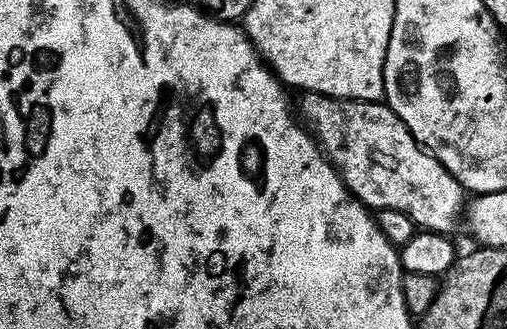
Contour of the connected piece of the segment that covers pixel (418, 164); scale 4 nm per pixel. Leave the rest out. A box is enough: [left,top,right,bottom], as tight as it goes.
[299,91,466,233]

